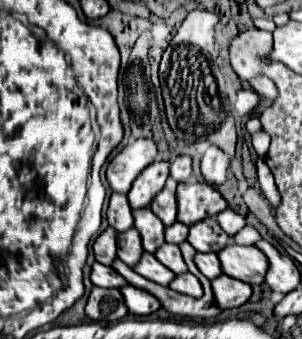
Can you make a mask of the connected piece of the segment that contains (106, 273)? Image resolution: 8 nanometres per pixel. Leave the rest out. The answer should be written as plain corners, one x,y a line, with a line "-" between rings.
102,263
92,265
90,279
96,287
124,287
126,285
126,279
120,273
116,273
112,267
106,267

